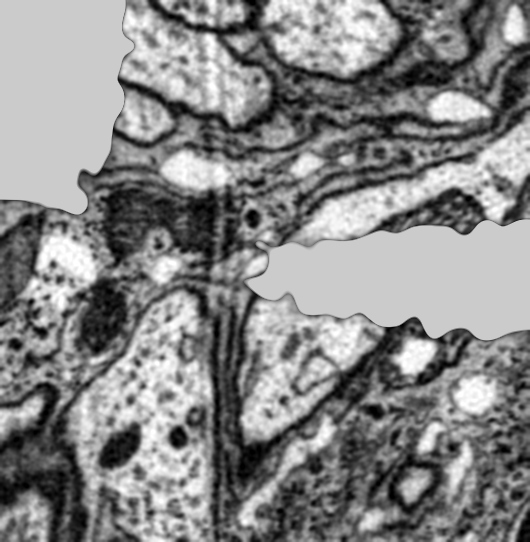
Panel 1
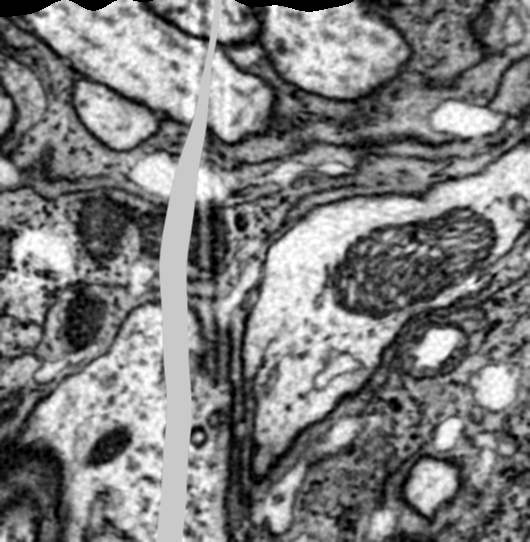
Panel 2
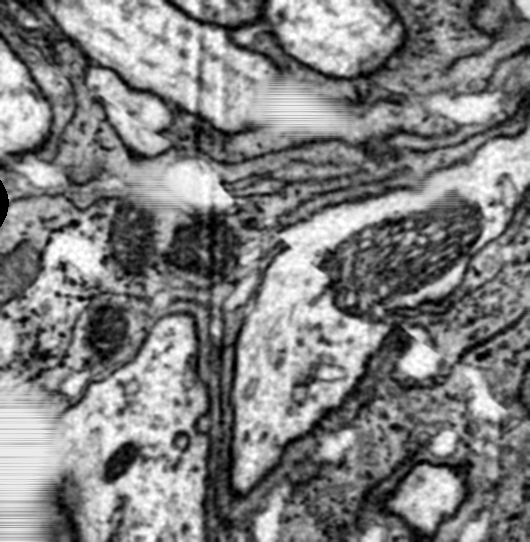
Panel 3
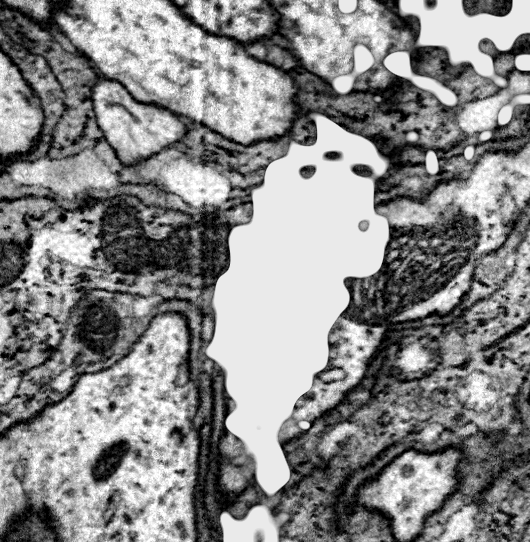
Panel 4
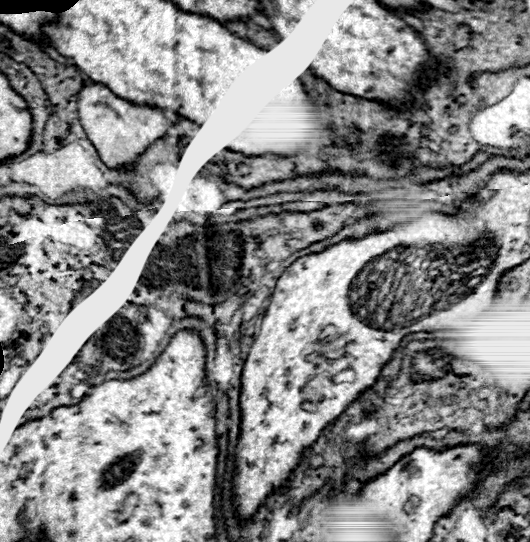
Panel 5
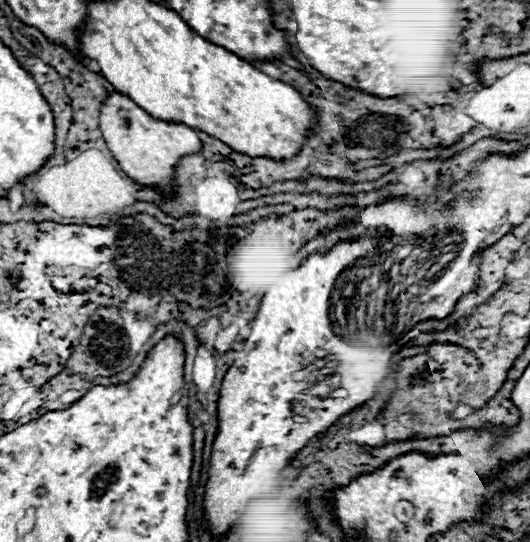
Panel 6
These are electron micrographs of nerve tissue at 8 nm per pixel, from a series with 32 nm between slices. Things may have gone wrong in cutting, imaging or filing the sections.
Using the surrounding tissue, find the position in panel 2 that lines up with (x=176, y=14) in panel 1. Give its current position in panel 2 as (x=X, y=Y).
(x=167, y=19)

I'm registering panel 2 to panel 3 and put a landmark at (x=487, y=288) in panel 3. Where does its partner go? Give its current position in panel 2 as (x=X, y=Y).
(x=517, y=290)

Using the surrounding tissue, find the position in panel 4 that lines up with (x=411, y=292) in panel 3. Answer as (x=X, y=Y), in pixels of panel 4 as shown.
(x=420, y=300)

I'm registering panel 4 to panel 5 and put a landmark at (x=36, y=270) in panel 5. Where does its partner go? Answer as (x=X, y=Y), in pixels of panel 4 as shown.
(x=34, y=285)

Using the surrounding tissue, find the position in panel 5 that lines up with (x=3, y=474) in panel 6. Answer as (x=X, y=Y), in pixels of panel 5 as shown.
(x=5, y=468)

